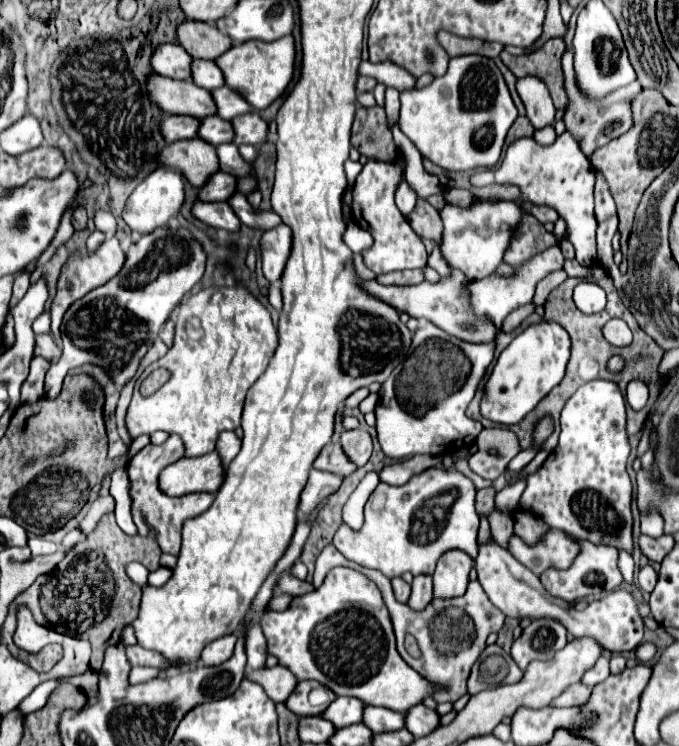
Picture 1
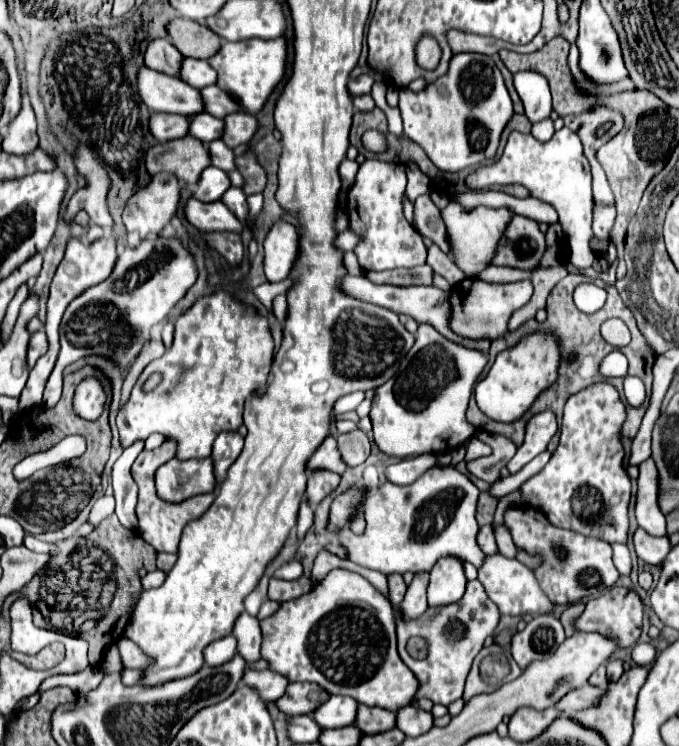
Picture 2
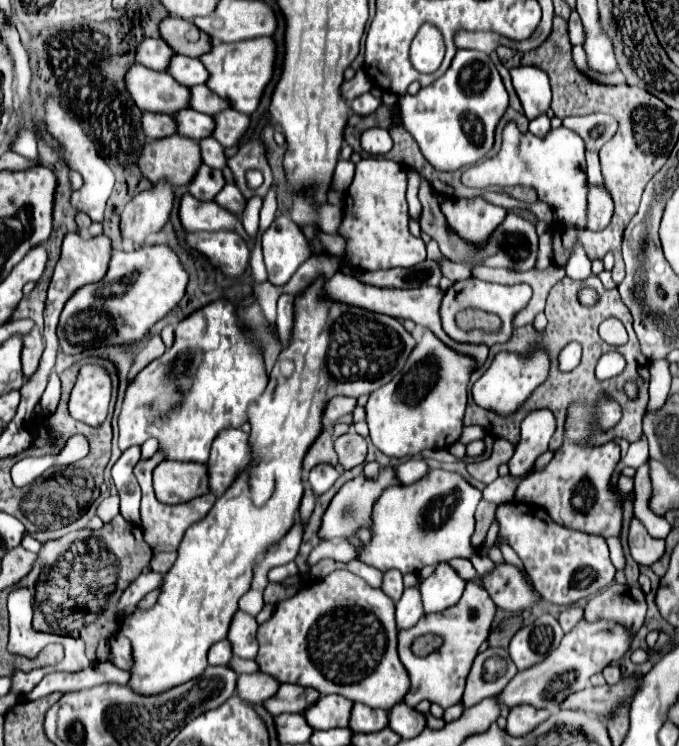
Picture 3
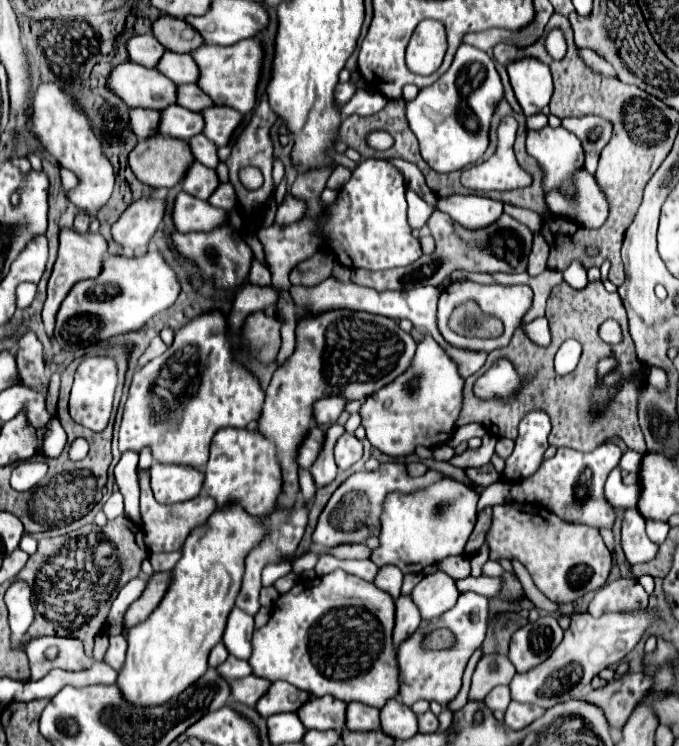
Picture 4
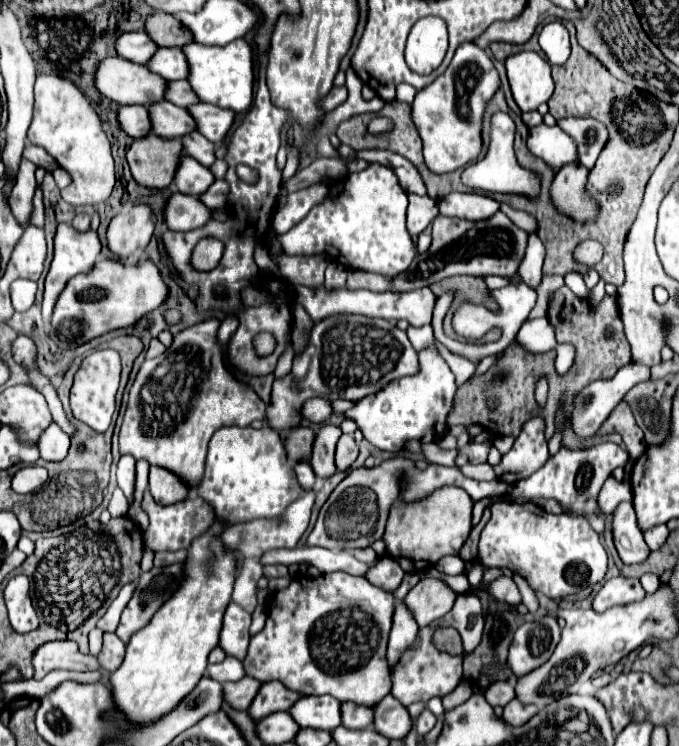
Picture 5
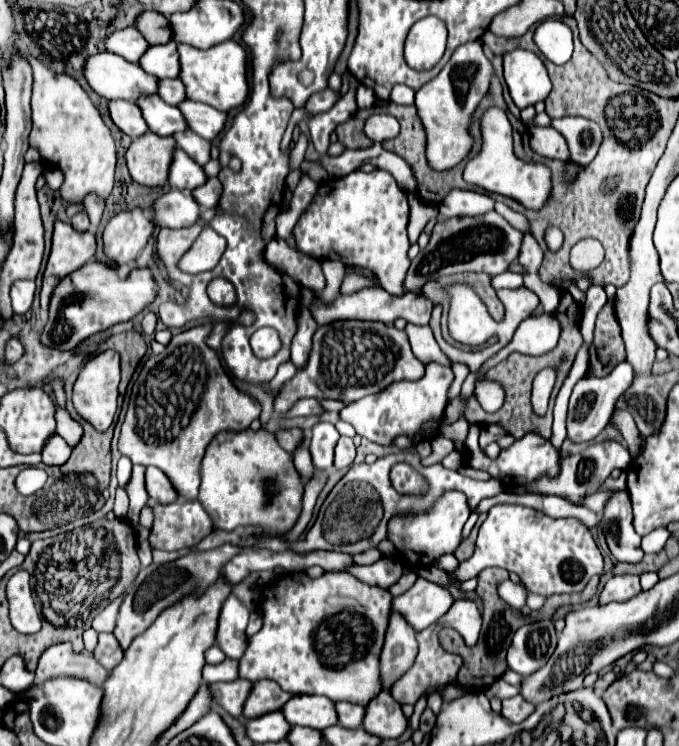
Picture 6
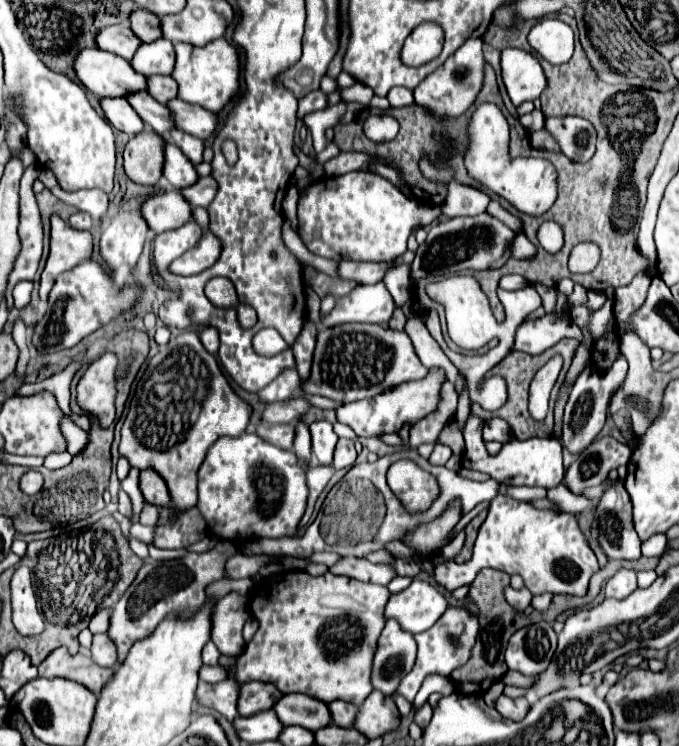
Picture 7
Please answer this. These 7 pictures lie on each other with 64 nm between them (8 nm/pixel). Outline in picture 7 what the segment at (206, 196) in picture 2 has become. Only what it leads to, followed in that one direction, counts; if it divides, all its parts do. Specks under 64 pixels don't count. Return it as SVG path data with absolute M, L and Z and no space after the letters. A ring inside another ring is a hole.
M164 136L164 138L166 138L164 176L168 178L168 182L176 190L182 190L182 188L196 184L200 178L196 172L196 166L192 166L192 162L184 156L184 152L180 152L180 148L176 148L176 144L172 144L170 136Z

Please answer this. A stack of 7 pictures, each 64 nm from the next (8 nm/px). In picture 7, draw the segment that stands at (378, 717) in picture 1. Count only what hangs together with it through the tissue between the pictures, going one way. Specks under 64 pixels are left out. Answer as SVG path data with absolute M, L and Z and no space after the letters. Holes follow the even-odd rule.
M336 700L330 704L332 708L332 722L336 726L342 726L342 728L352 728L354 726L354 720L356 720L356 714L358 714L358 706L352 706L348 702L342 702L342 700Z

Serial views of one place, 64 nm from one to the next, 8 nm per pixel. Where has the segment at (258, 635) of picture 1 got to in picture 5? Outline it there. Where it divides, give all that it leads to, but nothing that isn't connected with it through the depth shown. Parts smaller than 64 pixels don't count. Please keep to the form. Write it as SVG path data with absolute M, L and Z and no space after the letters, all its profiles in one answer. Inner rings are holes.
M230 602L226 614L224 614L224 626L220 632L220 648L238 658L244 660L248 652L248 640L250 640L250 622L252 616L242 610L238 604Z

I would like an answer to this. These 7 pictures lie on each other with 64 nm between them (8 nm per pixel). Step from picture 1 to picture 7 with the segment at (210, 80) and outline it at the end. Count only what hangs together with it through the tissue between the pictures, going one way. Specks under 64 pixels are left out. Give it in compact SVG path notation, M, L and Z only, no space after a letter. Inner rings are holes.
M156 40L152 44L142 44L132 58L132 66L136 72L142 72L144 76L154 76L154 74L164 74L170 76L176 64L176 52L174 44L170 40Z

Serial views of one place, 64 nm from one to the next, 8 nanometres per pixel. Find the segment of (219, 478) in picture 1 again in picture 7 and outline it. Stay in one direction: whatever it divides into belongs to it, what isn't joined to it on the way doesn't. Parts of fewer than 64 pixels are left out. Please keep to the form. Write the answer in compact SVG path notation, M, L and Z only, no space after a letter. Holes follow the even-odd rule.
M146 468L140 472L140 490L142 490L146 502L156 504L156 506L170 504L170 500L172 500L166 482L154 468Z

